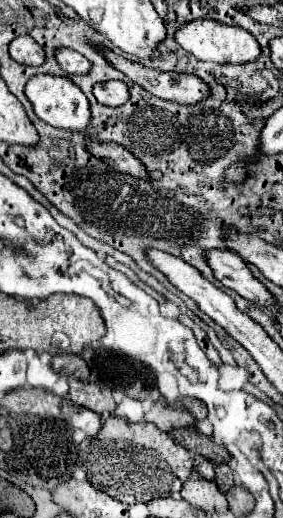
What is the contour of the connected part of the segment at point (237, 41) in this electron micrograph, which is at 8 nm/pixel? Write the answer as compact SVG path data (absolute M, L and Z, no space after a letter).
M193 20L175 32L175 40L183 50L187 50L189 54L193 54L197 60L203 62L247 64L247 62L255 62L261 56L261 48L249 32L245 32L243 28L219 24L215 20Z

